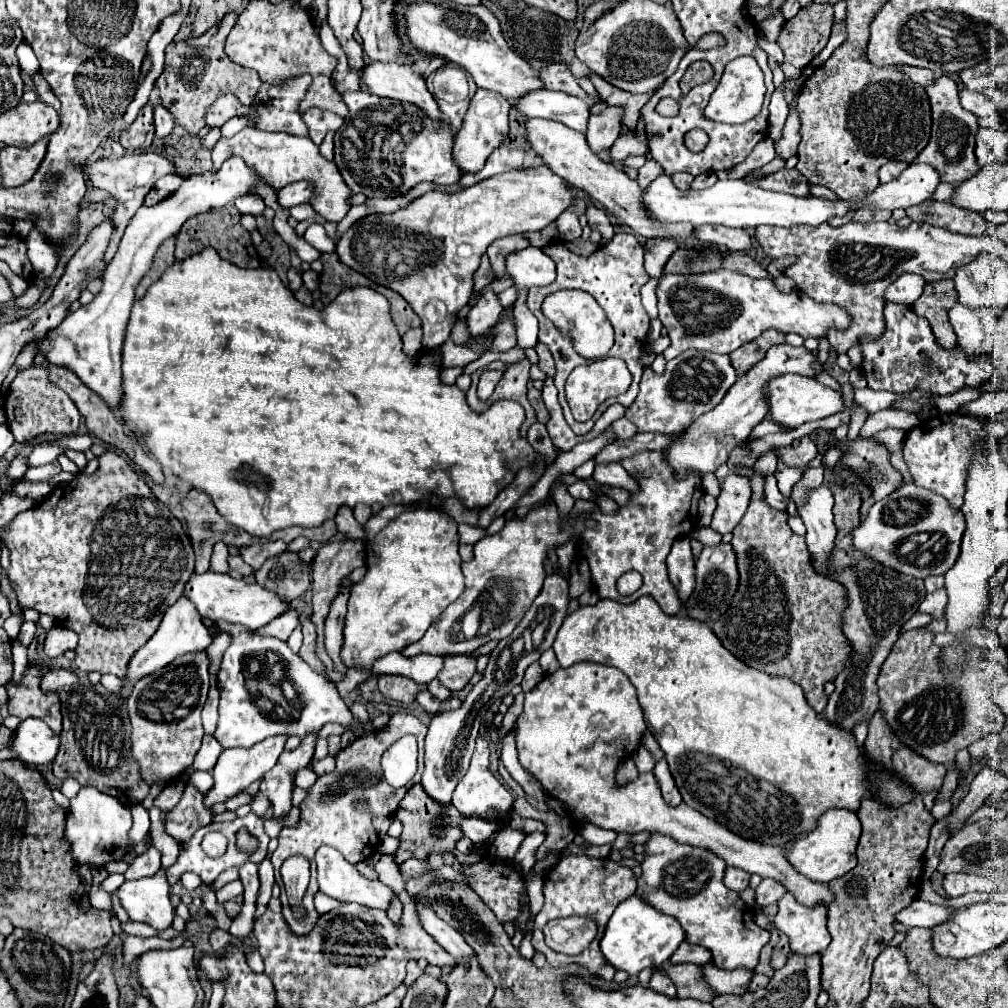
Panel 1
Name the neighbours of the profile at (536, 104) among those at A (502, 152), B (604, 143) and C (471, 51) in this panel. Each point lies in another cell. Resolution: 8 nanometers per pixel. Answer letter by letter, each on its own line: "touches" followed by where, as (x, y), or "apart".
A: apart
B: touches (587, 123)
C: touches (528, 93)

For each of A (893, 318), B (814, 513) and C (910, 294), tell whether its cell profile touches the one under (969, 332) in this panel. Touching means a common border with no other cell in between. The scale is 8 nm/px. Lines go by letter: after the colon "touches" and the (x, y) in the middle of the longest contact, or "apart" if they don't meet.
A: touches (977, 356)
B: apart
C: apart

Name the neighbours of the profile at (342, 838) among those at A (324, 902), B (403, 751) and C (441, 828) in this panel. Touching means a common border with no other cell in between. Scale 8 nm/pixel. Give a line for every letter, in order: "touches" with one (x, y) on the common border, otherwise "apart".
A: touches (315, 904)
B: touches (416, 762)
C: touches (399, 801)

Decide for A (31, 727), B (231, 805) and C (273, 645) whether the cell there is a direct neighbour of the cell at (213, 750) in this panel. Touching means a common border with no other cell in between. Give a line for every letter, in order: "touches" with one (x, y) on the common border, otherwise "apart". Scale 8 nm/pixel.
A: apart
B: apart
C: touches (218, 742)

